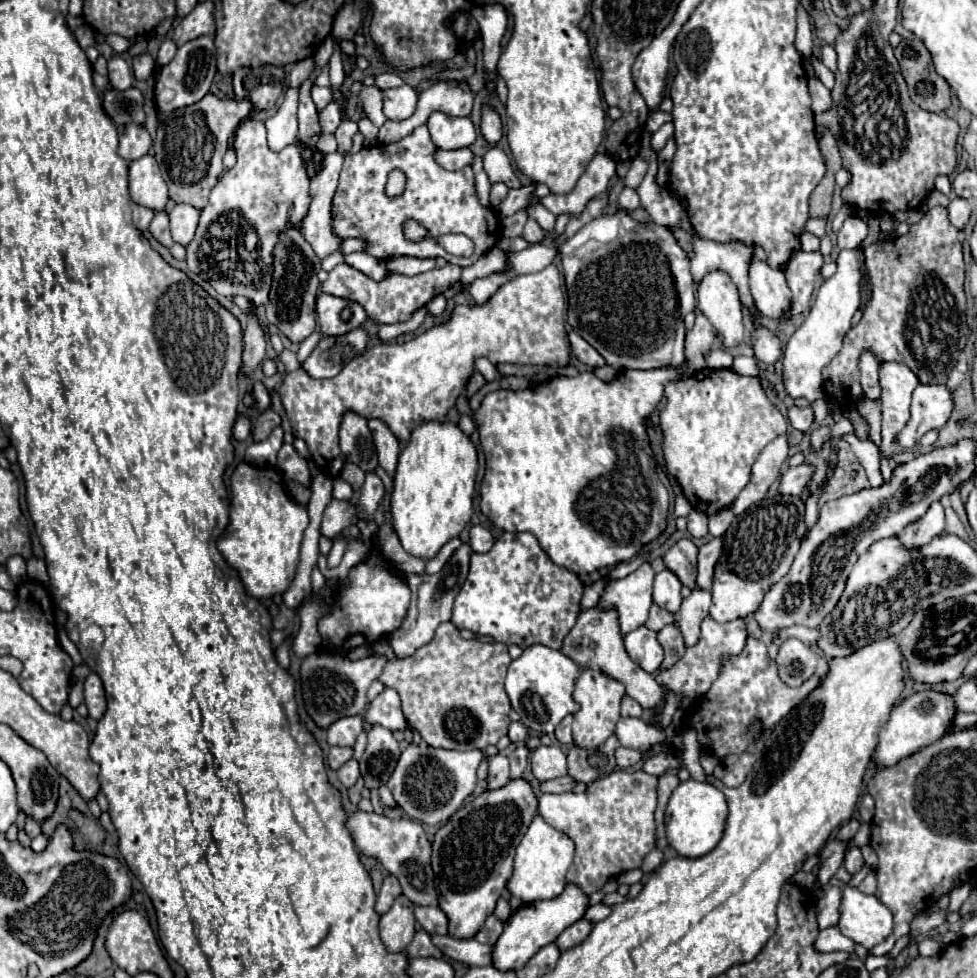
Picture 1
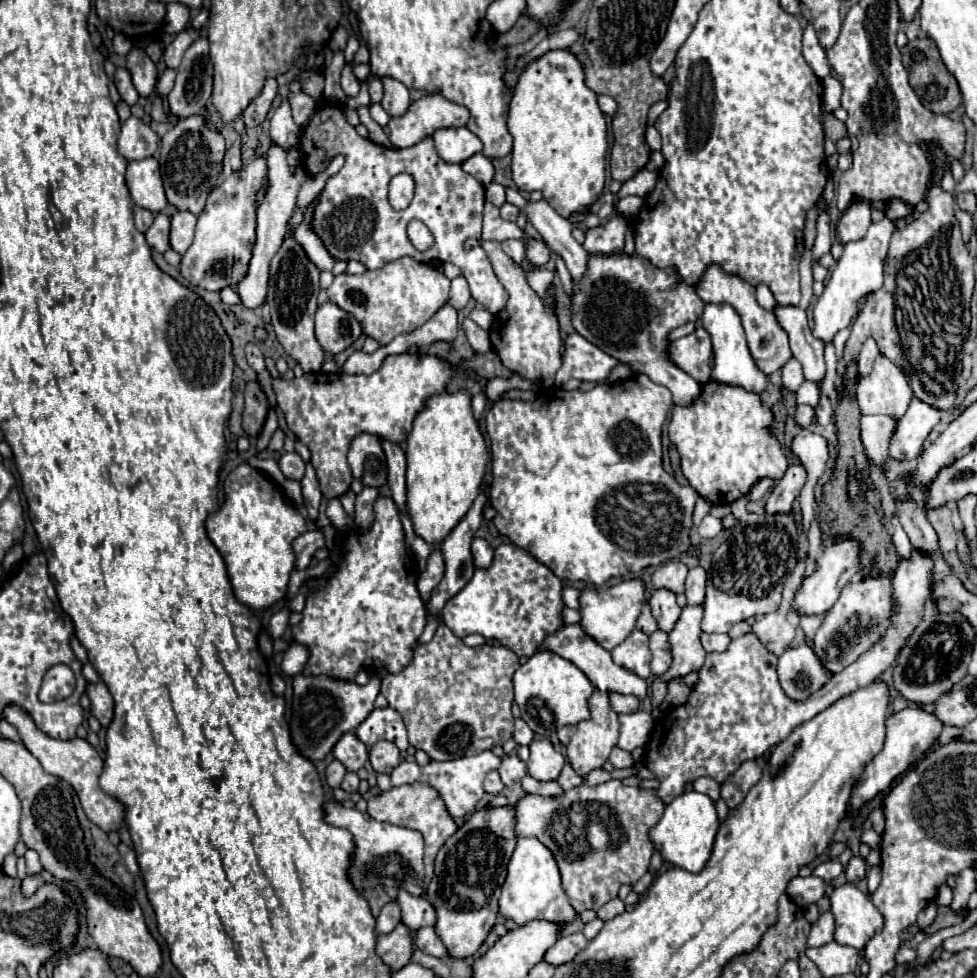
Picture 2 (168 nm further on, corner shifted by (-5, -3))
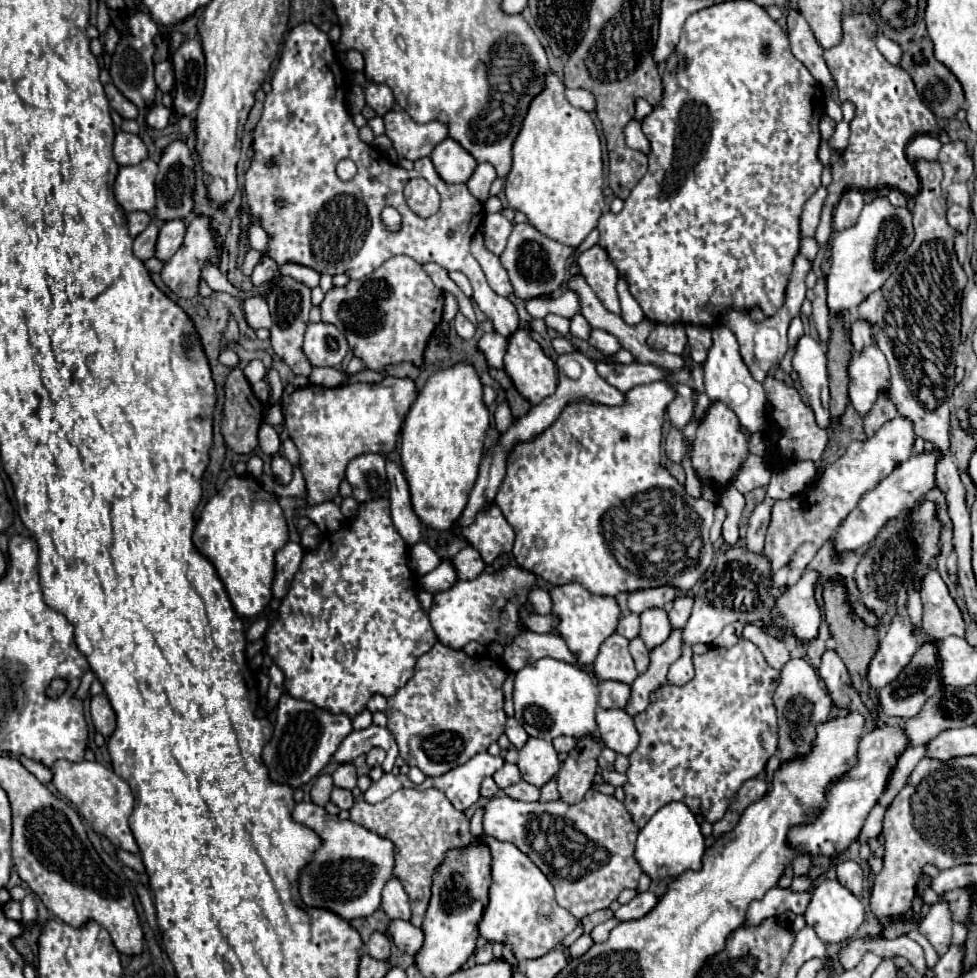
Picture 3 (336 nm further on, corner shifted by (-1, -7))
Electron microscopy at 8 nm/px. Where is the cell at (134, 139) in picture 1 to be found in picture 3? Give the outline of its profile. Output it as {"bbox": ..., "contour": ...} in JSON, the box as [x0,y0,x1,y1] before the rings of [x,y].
{"bbox":[113,131,148,165],"contour":[[[118,131],[113,143],[113,157],[118,165],[138,165],[148,157],[148,149],[138,135]]]}

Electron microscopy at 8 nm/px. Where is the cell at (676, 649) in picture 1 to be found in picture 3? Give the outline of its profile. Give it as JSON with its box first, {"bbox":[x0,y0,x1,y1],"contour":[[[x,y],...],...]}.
{"bbox":[630,637,650,673],"contour":[[[640,637],[630,641],[630,653],[634,657],[638,673],[644,673],[646,665],[650,665],[650,649],[646,649],[646,645],[644,645],[644,641]]]}

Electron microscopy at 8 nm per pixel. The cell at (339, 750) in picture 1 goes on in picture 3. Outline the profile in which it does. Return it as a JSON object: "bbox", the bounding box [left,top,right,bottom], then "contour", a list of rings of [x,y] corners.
{"bbox":[310,775,334,805],"contour":[[[320,775],[320,777],[316,779],[312,791],[310,791],[312,801],[314,801],[316,805],[326,805],[326,803],[330,801],[332,787],[334,787],[334,783],[332,783],[332,775]]]}

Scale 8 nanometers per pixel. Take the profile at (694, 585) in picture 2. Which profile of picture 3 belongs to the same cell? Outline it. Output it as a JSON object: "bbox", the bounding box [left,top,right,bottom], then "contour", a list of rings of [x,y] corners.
{"bbox":[668,597,694,627],"contour":[[[676,597],[674,599],[674,607],[670,609],[668,617],[670,617],[670,623],[672,627],[684,627],[690,613],[692,613],[692,605],[694,605],[694,597]]]}

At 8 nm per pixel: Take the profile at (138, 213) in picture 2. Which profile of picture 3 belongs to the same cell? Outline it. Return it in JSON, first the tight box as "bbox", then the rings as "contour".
{"bbox":[128,211,150,237],"contour":[[[134,211],[128,213],[128,229],[130,229],[130,237],[136,237],[138,233],[142,233],[150,223],[150,215],[144,211]]]}

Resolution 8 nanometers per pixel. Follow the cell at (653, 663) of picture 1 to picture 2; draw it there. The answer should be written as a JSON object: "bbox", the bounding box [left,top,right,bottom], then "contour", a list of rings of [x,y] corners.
{"bbox":[610,629,650,679],"contour":[[[634,629],[620,645],[616,645],[610,655],[616,665],[636,673],[642,679],[650,677],[650,649],[646,645],[648,635]]]}

